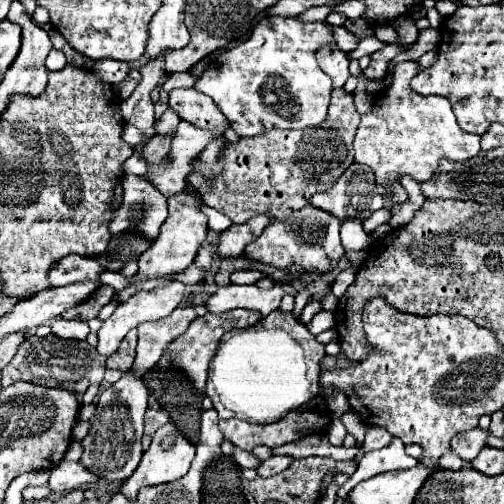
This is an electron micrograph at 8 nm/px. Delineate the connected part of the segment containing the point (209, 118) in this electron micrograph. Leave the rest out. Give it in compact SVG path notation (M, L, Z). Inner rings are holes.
M177 88L169 94L169 108L179 114L181 120L203 128L213 130L215 134L225 134L231 128L231 122L215 106L211 98L199 94L195 88Z

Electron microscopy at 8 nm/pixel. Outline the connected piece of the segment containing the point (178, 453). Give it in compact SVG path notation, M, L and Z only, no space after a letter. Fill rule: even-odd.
M165 424L161 426L153 440L151 440L151 446L145 450L143 458L141 458L141 464L137 466L137 470L121 484L121 494L129 500L135 500L139 490L141 488L147 488L147 486L157 486L157 484L167 484L167 482L175 482L179 478L183 478L187 472L189 472L189 466L191 466L191 460L195 456L195 446L185 440L185 436L177 430L175 424Z

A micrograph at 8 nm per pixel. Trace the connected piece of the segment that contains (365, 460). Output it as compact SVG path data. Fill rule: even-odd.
M393 437L393 442L387 448L381 450L373 450L373 452L365 452L365 456L359 462L357 474L351 476L337 492L339 500L345 500L349 496L349 492L363 480L373 478L381 472L393 472L393 470L405 470L405 468L413 468L417 464L415 458L407 456L403 450L403 442L397 442L397 437Z

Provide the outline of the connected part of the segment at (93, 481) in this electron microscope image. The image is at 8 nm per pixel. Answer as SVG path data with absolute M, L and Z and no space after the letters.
M63 460L49 476L49 488L53 494L73 492L77 488L95 488L99 484L99 476L89 472L81 462Z

